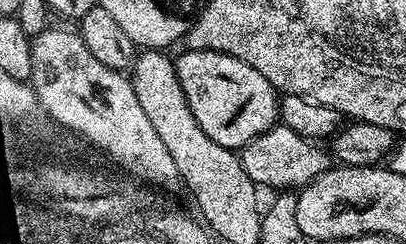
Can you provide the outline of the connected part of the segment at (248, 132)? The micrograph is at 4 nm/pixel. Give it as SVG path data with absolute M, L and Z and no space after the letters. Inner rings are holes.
M184 49L180 58L174 59L177 80L181 84L181 92L185 92L185 100L189 104L189 112L201 124L201 132L209 136L217 144L239 152L243 147L261 136L266 130L279 122L279 100L275 86L257 72L257 68L249 68L245 60L237 60L237 56L222 54L216 50L189 50Z

